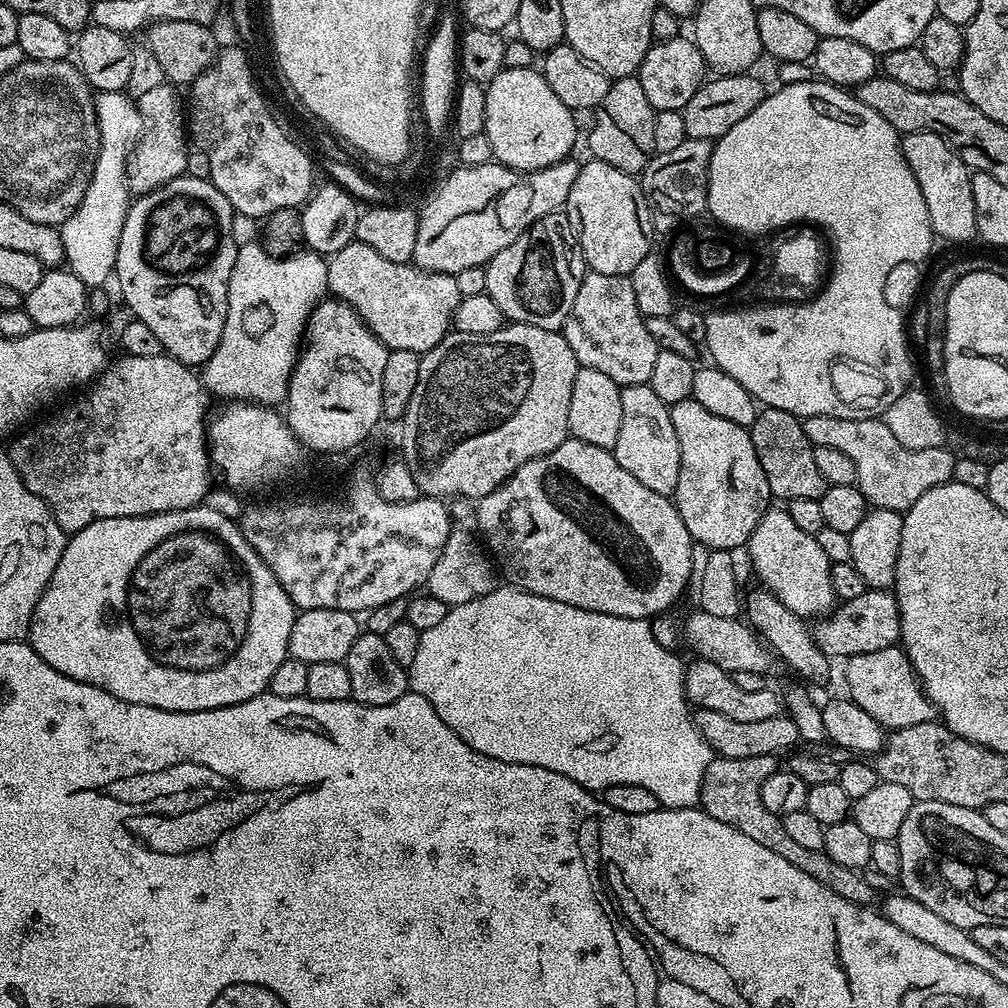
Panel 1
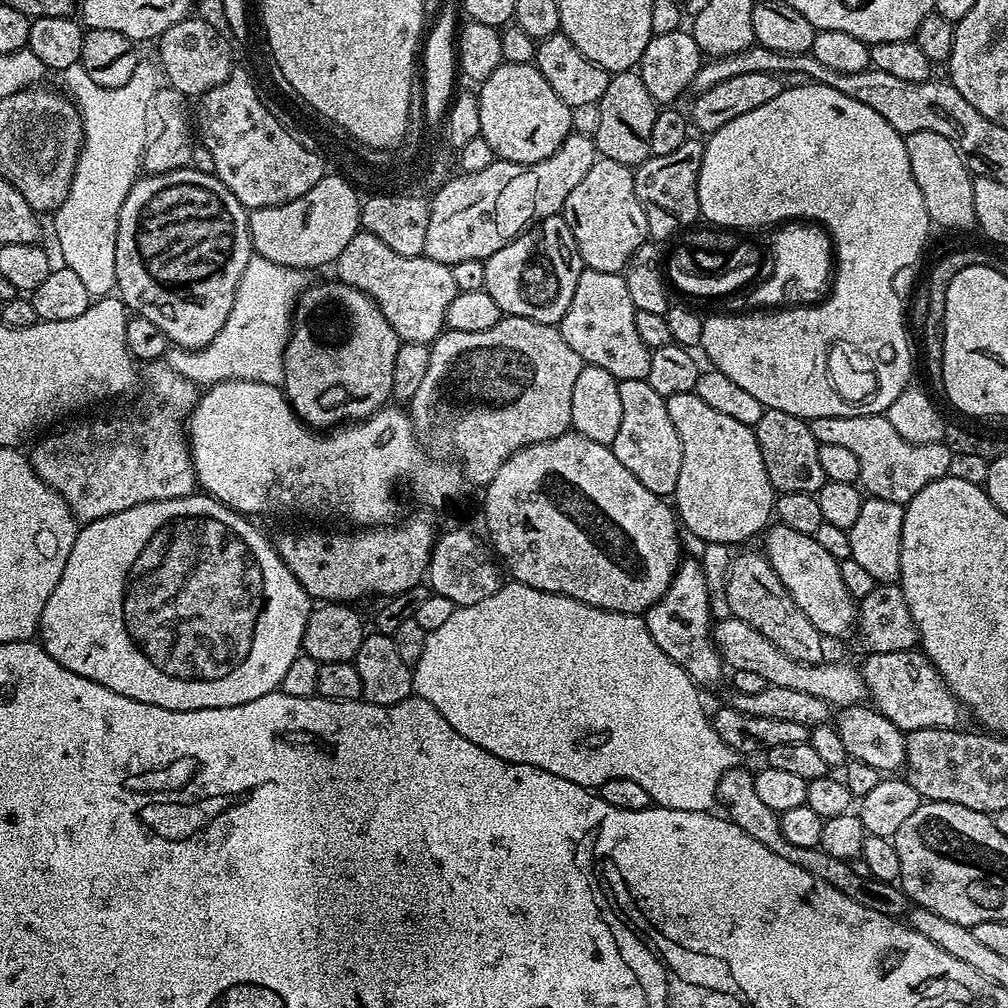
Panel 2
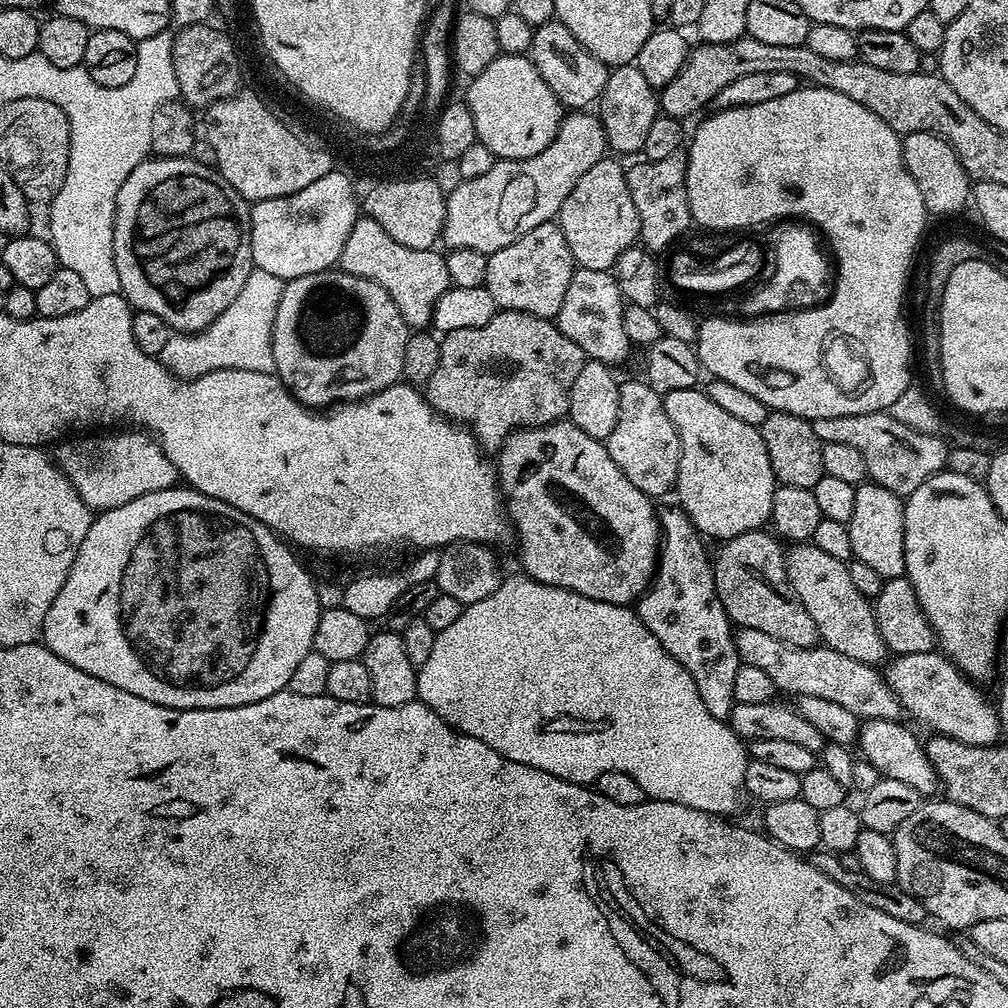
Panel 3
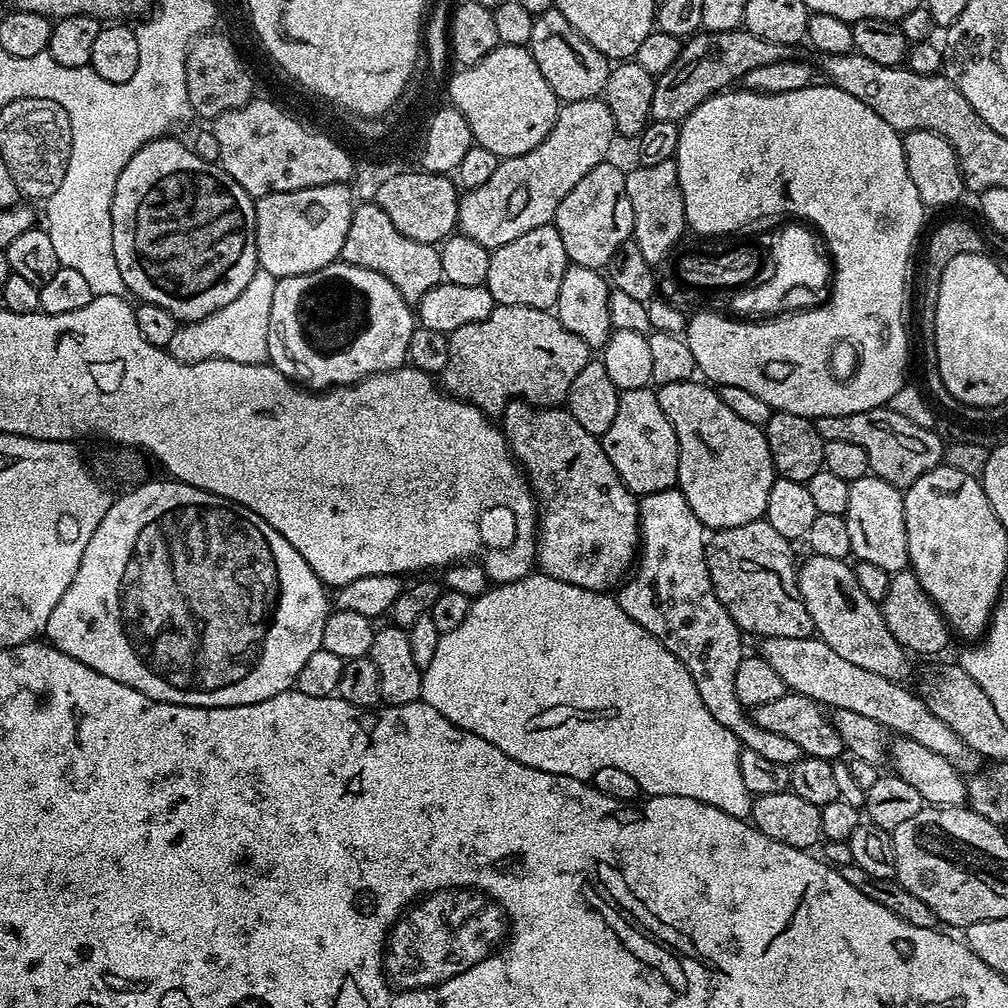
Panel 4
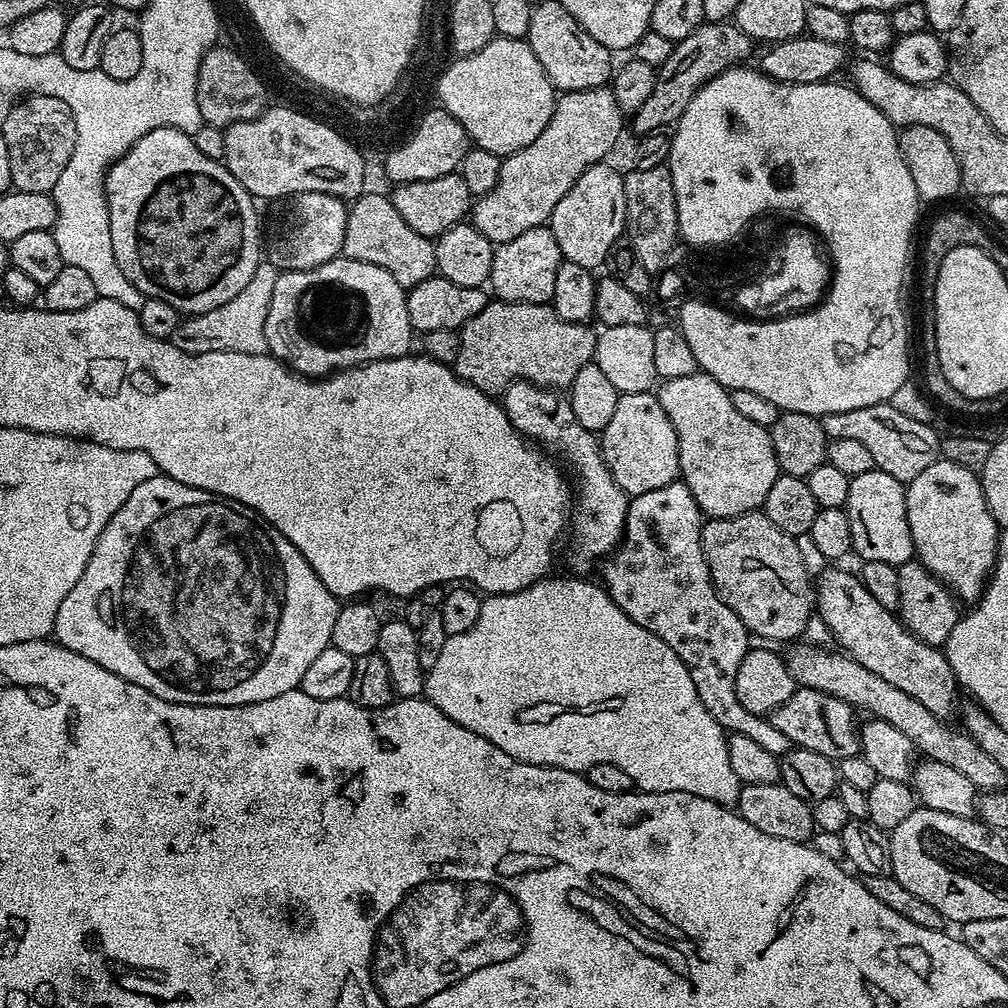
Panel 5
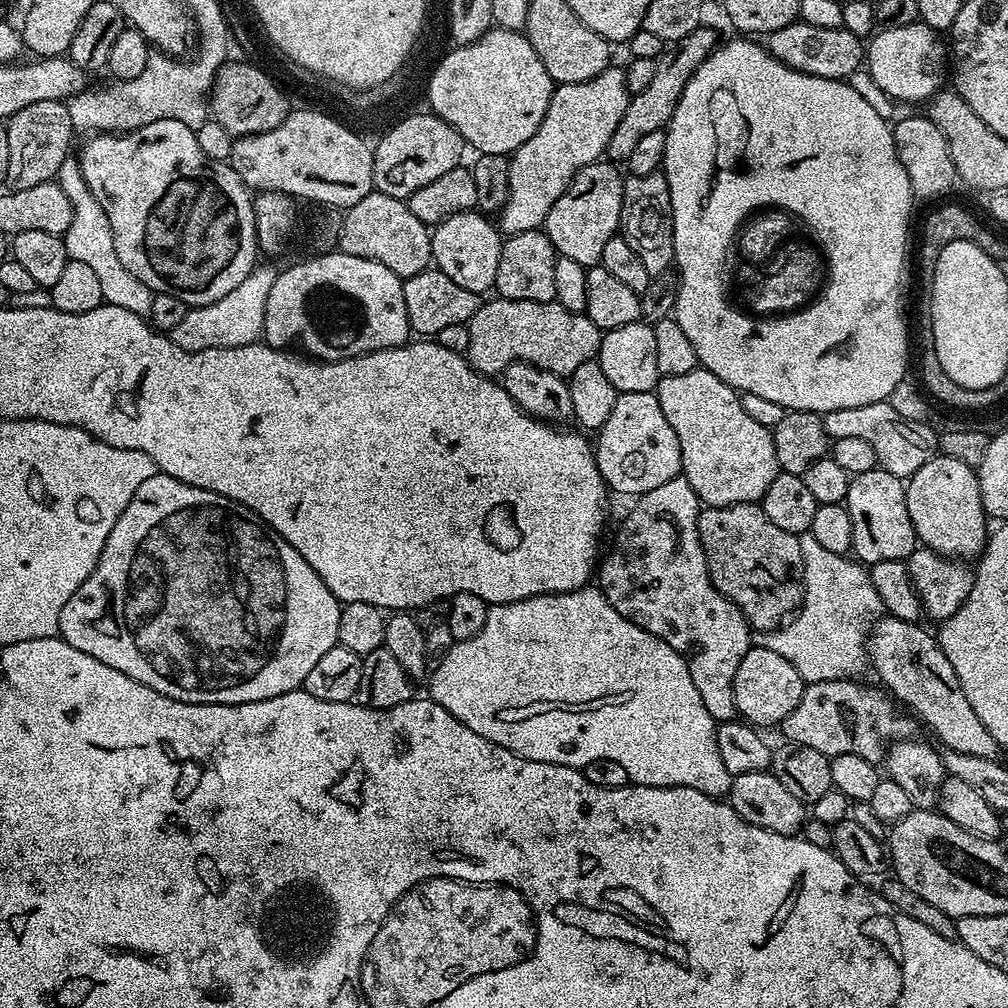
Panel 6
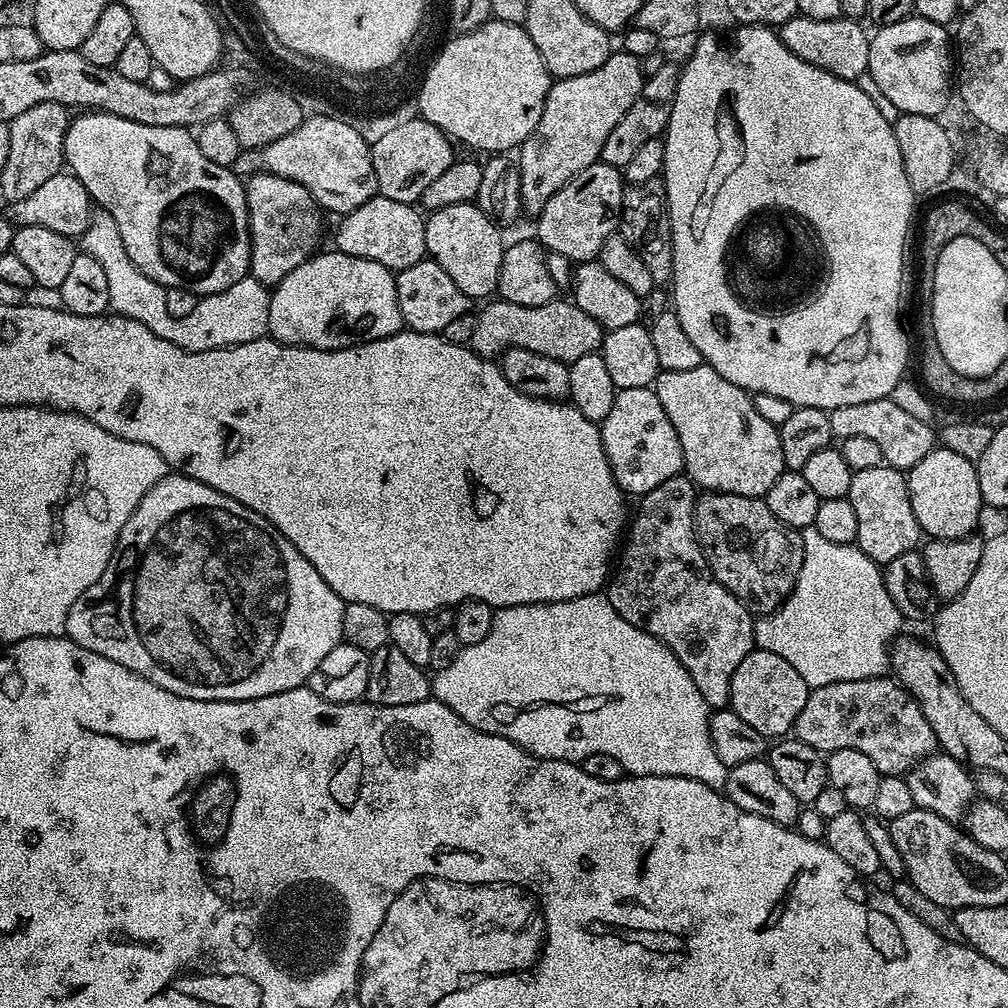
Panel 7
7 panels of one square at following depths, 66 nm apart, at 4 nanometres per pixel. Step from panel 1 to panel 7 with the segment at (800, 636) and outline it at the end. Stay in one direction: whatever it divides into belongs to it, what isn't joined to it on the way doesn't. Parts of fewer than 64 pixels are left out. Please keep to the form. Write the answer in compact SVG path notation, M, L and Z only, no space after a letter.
M705 491L694 505L694 515L696 541L714 578L755 615L768 615L779 608L802 570L803 535L778 522L759 496Z

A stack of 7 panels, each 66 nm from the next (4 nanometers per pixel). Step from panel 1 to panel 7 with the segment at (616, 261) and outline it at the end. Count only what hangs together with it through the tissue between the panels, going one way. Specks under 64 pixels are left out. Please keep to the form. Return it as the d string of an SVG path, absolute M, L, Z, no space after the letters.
M603 162L586 166L535 217L535 239L544 245L548 252L566 254L573 262L595 260L602 250L602 242L610 238L612 232L620 227L620 211L624 201L626 181L621 169Z

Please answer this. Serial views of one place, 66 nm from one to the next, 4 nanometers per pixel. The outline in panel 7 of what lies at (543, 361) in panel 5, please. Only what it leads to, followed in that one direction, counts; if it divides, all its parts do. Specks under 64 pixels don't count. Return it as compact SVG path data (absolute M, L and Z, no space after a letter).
M499 298L488 303L476 316L474 338L470 345L472 351L480 356L496 358L507 348L529 348L536 354L546 354L569 365L582 358L582 354L597 351L604 340L605 329L594 322L590 314L578 310L578 306L568 298L551 300L546 302L546 306L518 306L518 302L506 302Z

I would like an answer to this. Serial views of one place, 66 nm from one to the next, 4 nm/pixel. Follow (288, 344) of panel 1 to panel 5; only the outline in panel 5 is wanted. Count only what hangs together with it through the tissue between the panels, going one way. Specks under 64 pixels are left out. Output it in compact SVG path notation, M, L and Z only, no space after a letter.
M262 262L254 270L254 278L238 293L238 298L230 298L223 306L206 310L201 316L187 317L171 338L174 346L192 354L211 352L237 352L238 354L258 354L268 352L266 342L266 314L270 310L270 298L274 295L274 282L278 269L269 262Z

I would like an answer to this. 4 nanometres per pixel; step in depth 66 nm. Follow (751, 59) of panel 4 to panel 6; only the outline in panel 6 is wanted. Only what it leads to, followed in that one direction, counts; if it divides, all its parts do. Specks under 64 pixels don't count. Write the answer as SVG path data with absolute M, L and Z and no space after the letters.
M701 26L694 29L686 38L682 38L673 48L672 57L665 64L661 63L654 74L654 82L646 86L646 90L635 93L629 99L626 106L626 114L622 114L622 122L618 122L618 130L608 143L607 159L612 162L627 161L630 150L638 146L638 141L646 134L654 134L661 130L667 129L669 122L672 120L674 110L686 90L686 82L702 66L702 62L711 52L718 47L716 32L707 26Z

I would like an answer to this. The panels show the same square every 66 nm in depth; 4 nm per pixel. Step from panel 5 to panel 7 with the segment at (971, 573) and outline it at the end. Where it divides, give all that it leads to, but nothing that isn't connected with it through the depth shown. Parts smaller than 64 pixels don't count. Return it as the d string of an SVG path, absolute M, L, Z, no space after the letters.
M937 446L930 454L926 454L926 458L922 458L922 462L907 469L906 475L910 490L910 506L914 506L914 518L918 518L918 526L925 537L937 540L960 540L977 531L976 523L980 520L980 508L983 509L985 503L978 490L978 474L973 461L962 458L962 454L954 454L954 450Z

